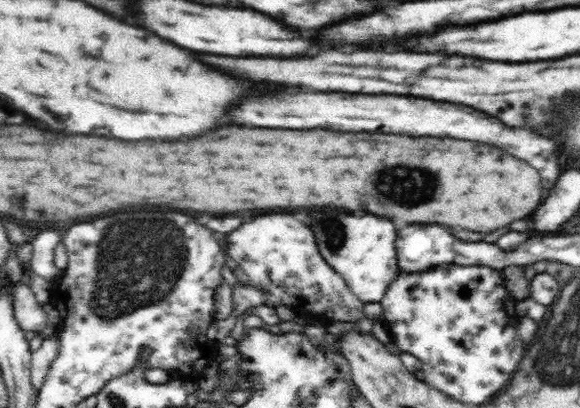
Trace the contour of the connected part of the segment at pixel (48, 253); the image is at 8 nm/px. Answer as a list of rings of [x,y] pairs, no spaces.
[[[48,230],[48,232],[40,232],[29,241],[33,246],[31,270],[50,282],[54,278],[59,278],[62,269],[55,265],[54,251],[56,245],[60,243],[60,234],[54,230]]]

